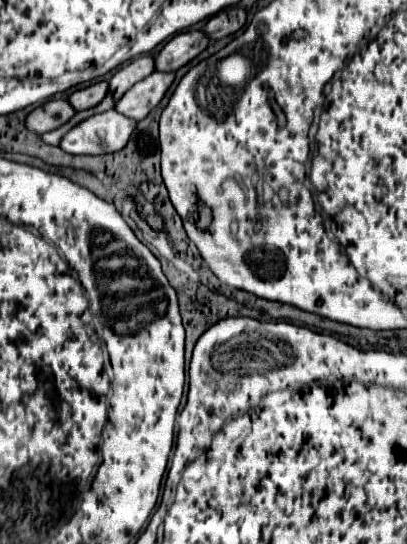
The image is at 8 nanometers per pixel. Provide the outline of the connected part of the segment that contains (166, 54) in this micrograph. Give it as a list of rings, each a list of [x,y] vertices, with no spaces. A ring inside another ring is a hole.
[[[185,31],[177,33],[157,55],[155,67],[157,71],[177,71],[195,59],[209,45],[209,37],[201,31]]]

